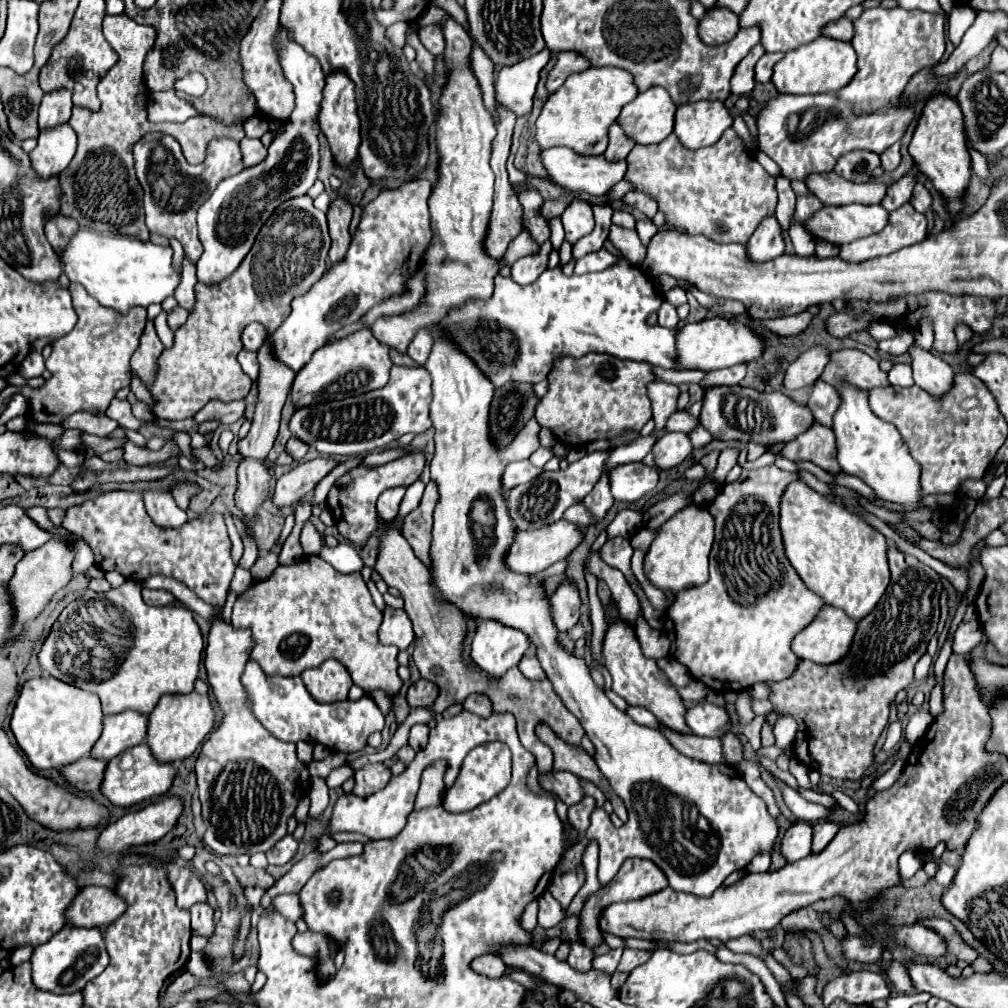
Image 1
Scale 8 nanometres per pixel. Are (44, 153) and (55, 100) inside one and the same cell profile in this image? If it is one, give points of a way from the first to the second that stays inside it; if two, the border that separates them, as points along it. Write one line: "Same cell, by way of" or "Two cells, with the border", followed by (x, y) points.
Two cells, with the border (39, 129), (57, 127), (58, 125), (68, 123)

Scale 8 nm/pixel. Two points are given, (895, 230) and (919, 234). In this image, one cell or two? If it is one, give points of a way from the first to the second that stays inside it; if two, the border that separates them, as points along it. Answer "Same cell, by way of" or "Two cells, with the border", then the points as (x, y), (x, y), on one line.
Same cell, by way of (907, 225)

